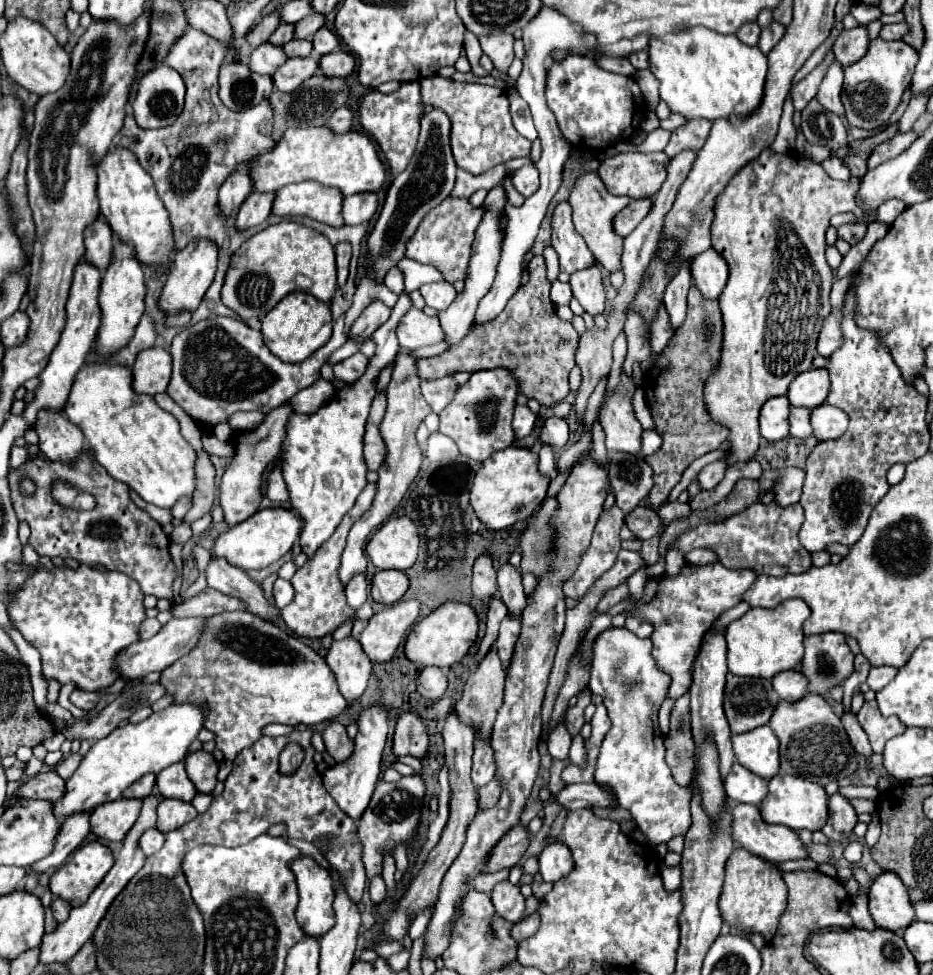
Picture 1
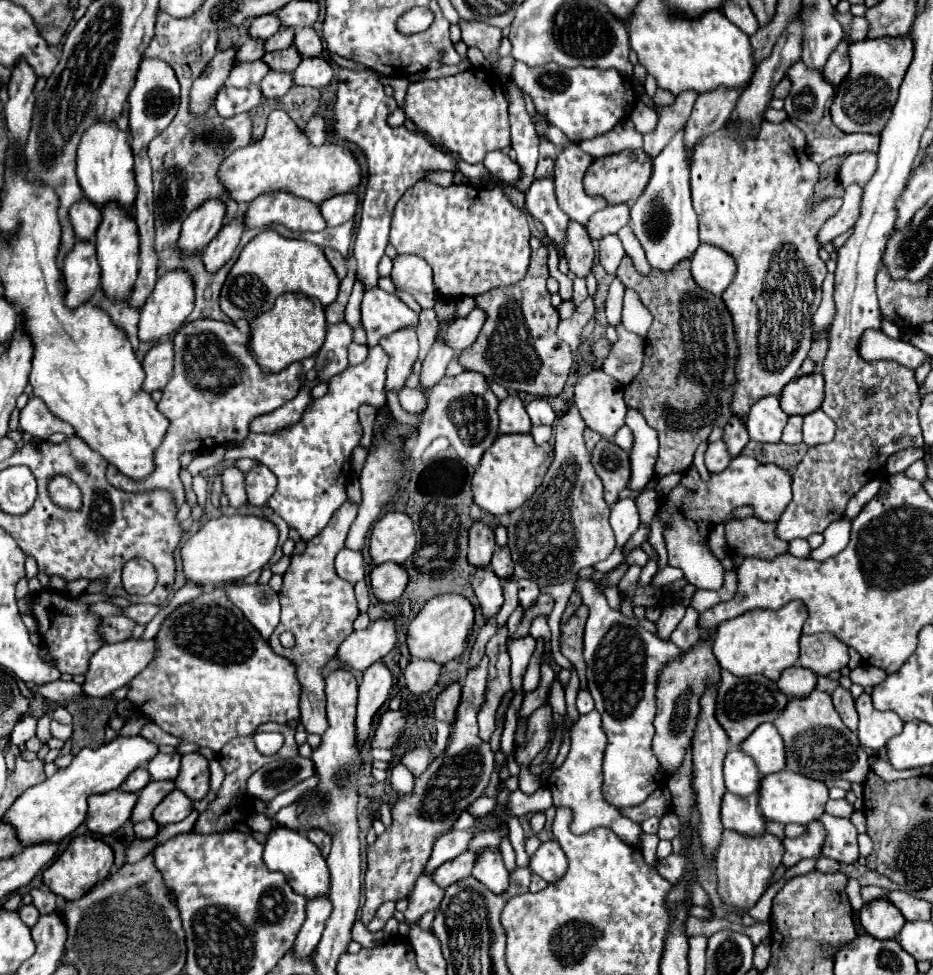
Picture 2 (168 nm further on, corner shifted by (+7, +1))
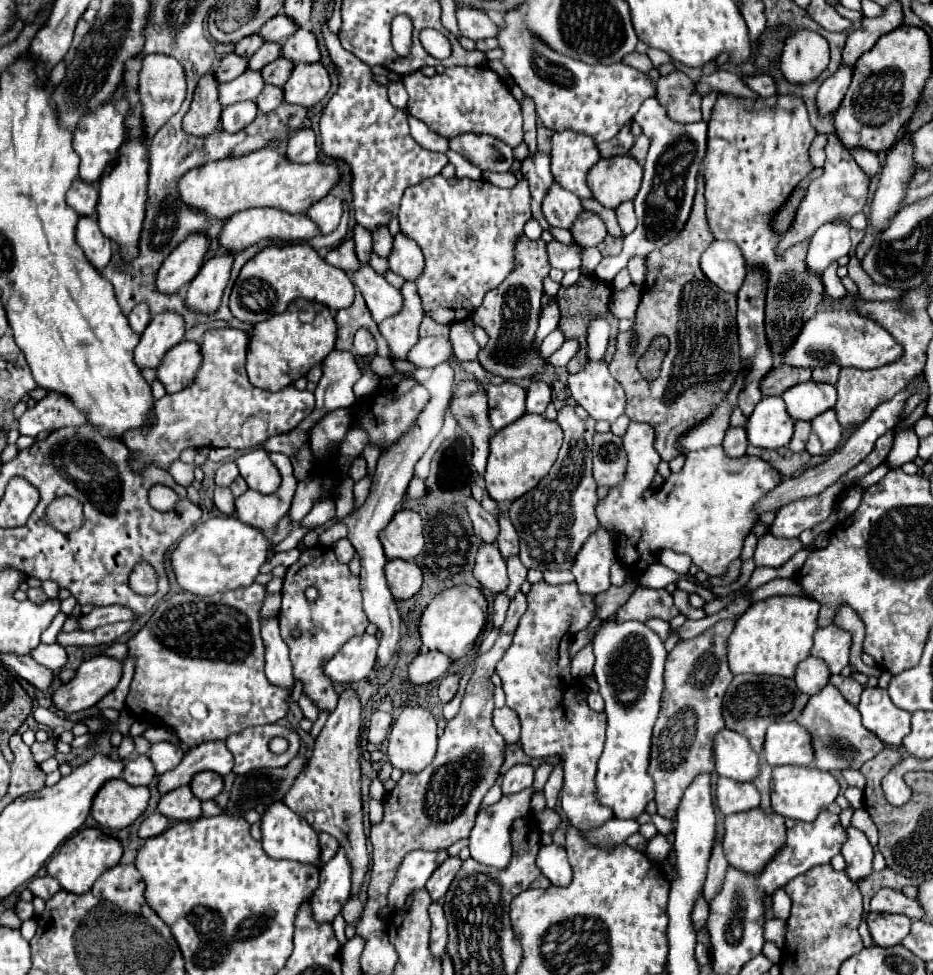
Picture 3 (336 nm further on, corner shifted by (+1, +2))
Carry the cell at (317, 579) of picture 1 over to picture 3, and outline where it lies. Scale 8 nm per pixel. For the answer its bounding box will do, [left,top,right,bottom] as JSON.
[280,546,368,712]

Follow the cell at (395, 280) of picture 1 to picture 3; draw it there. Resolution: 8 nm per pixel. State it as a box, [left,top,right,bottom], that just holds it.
[372,226,392,256]

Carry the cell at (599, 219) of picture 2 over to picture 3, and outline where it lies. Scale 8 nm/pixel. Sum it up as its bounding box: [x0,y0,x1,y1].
[570,212,606,248]

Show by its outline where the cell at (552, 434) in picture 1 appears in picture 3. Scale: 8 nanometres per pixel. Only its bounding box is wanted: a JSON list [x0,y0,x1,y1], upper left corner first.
[526,380,552,414]

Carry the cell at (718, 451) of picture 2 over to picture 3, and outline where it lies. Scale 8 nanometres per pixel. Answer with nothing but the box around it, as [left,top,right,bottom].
[722,426,748,458]

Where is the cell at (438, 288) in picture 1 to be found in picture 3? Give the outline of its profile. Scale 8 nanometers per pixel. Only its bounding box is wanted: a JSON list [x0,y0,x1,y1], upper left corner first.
[388,232,424,280]

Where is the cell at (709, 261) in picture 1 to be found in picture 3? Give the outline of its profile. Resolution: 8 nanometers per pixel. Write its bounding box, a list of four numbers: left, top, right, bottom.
[702,242,746,294]

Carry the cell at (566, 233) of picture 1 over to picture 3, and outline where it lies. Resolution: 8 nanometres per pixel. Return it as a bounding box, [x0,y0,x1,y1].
[522,150,554,202]

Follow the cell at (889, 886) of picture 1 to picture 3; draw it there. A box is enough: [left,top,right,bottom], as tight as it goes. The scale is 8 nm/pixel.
[868,912,912,946]

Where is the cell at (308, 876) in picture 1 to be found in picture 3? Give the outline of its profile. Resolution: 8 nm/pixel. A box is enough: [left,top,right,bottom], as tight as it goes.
[260,800,320,866]

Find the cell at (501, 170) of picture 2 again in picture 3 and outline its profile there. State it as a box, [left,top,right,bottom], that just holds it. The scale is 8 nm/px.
[448,132,514,172]

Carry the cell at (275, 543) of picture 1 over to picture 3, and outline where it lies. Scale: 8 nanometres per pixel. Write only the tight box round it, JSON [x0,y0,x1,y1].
[170,516,270,596]

